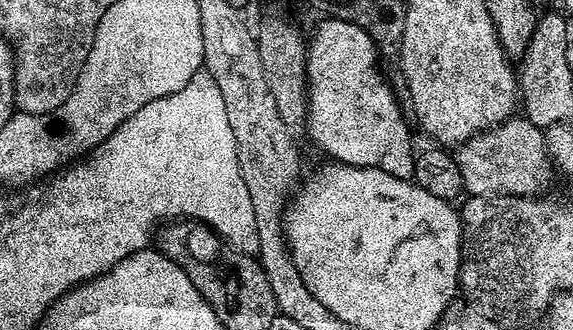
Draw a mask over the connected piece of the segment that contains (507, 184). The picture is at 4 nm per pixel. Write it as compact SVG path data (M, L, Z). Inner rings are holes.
M512 117L495 127L479 132L454 152L461 169L463 189L473 195L530 195L542 196L557 176L557 168L547 149L544 128L533 125L525 117Z

